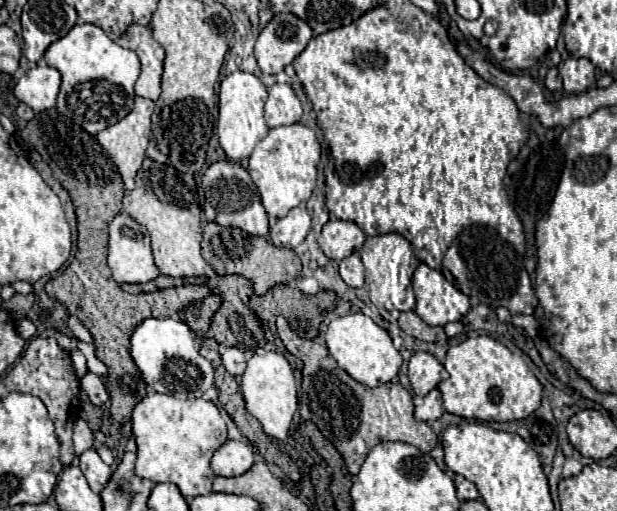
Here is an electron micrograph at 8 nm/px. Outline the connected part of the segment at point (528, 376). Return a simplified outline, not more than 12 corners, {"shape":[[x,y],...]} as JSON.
{"shape":[[491,336],[451,346],[449,414],[511,422],[543,386]]}

